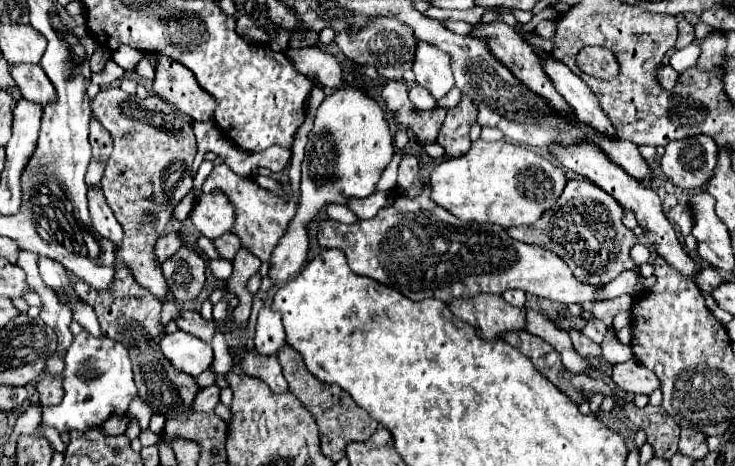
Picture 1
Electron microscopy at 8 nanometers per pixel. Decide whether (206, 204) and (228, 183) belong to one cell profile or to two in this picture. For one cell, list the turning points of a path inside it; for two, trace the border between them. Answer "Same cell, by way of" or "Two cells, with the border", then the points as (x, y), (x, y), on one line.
Two cells, with the border (202, 192), (211, 192), (215, 189), (222, 190), (234, 203), (236, 207), (236, 221), (232, 226), (232, 231)

